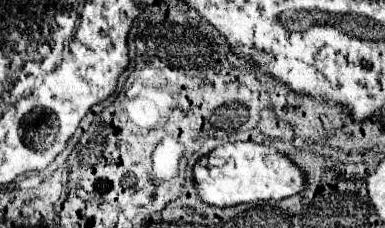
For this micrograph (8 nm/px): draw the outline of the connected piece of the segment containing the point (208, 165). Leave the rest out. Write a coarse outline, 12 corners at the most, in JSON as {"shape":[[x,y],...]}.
{"shape":[[222,144],[194,168],[212,206],[300,194],[306,172],[280,150]]}

